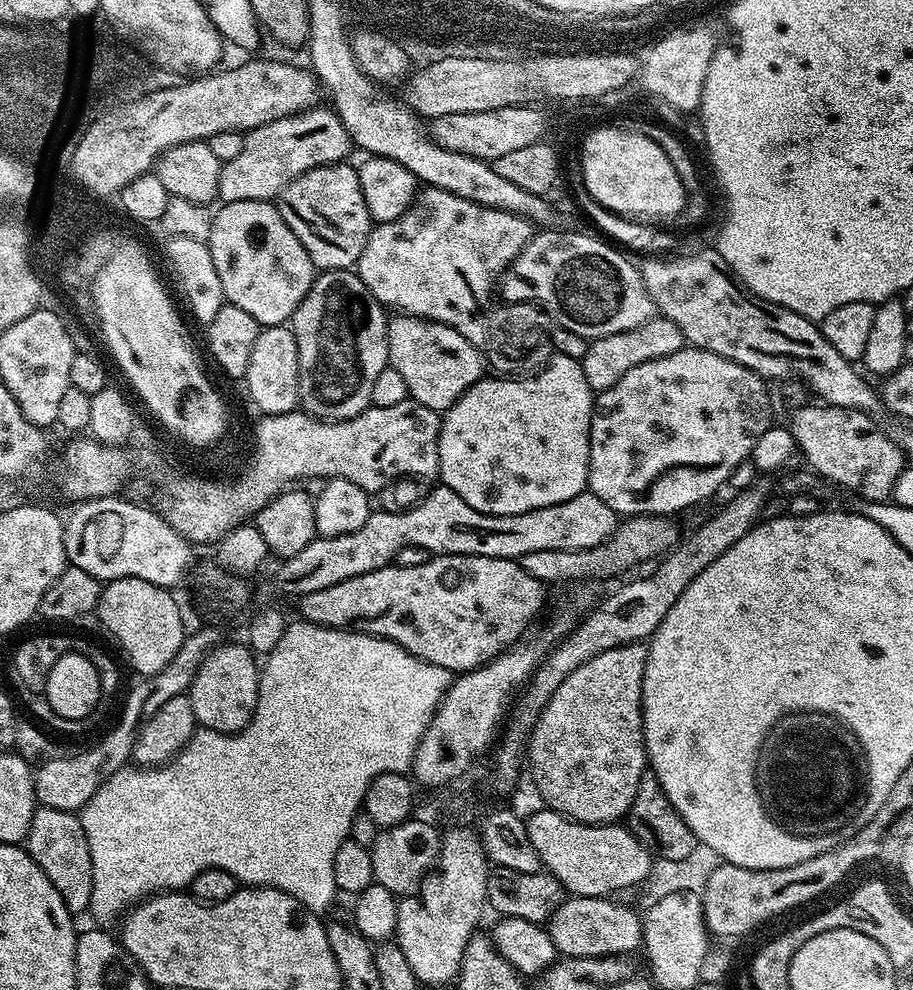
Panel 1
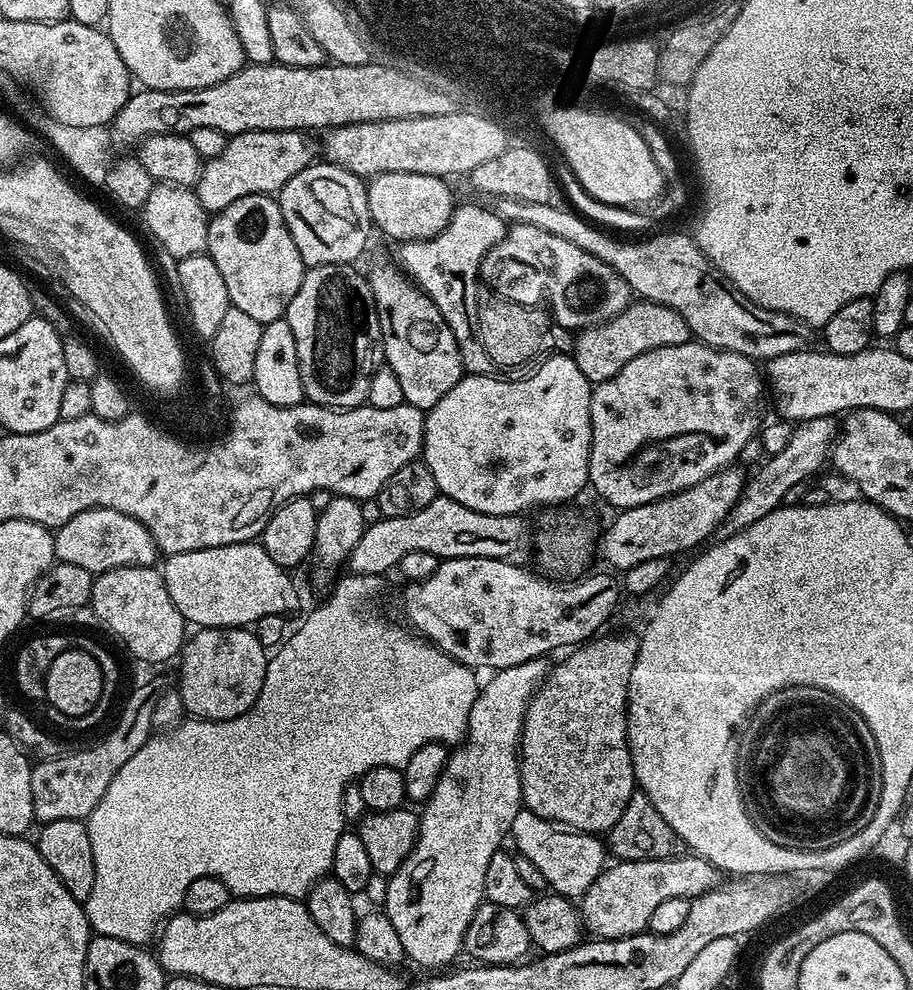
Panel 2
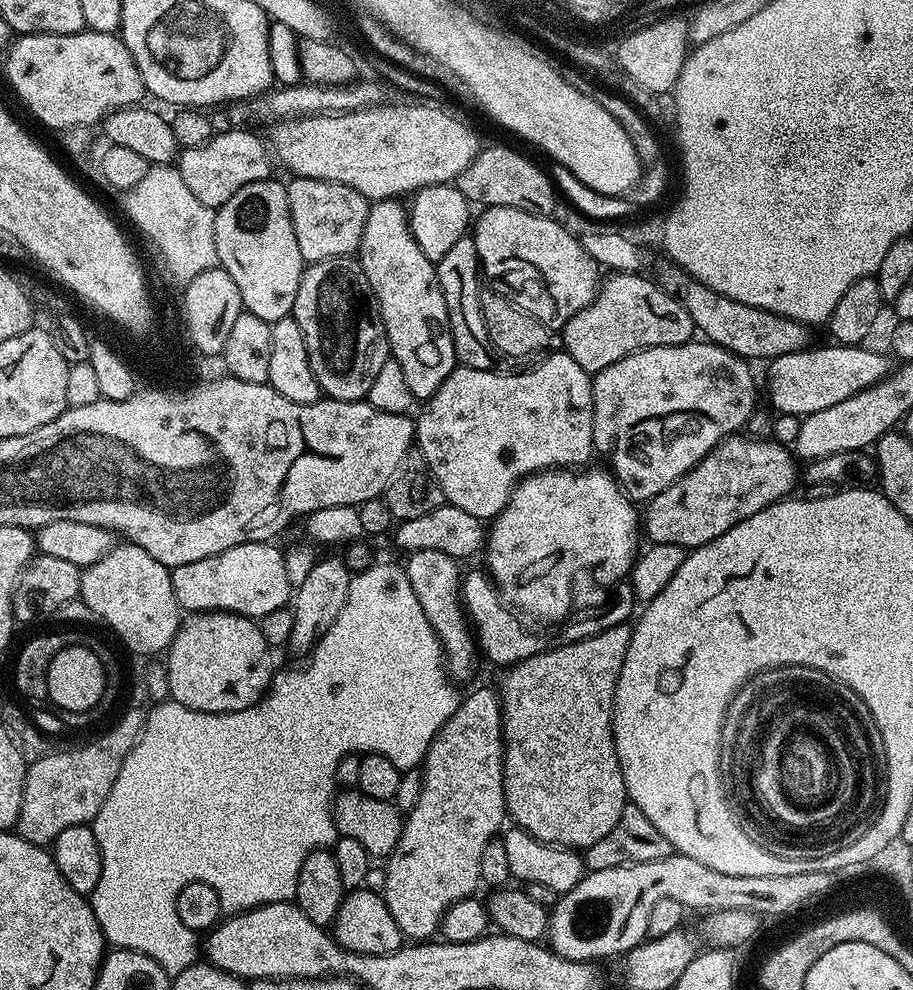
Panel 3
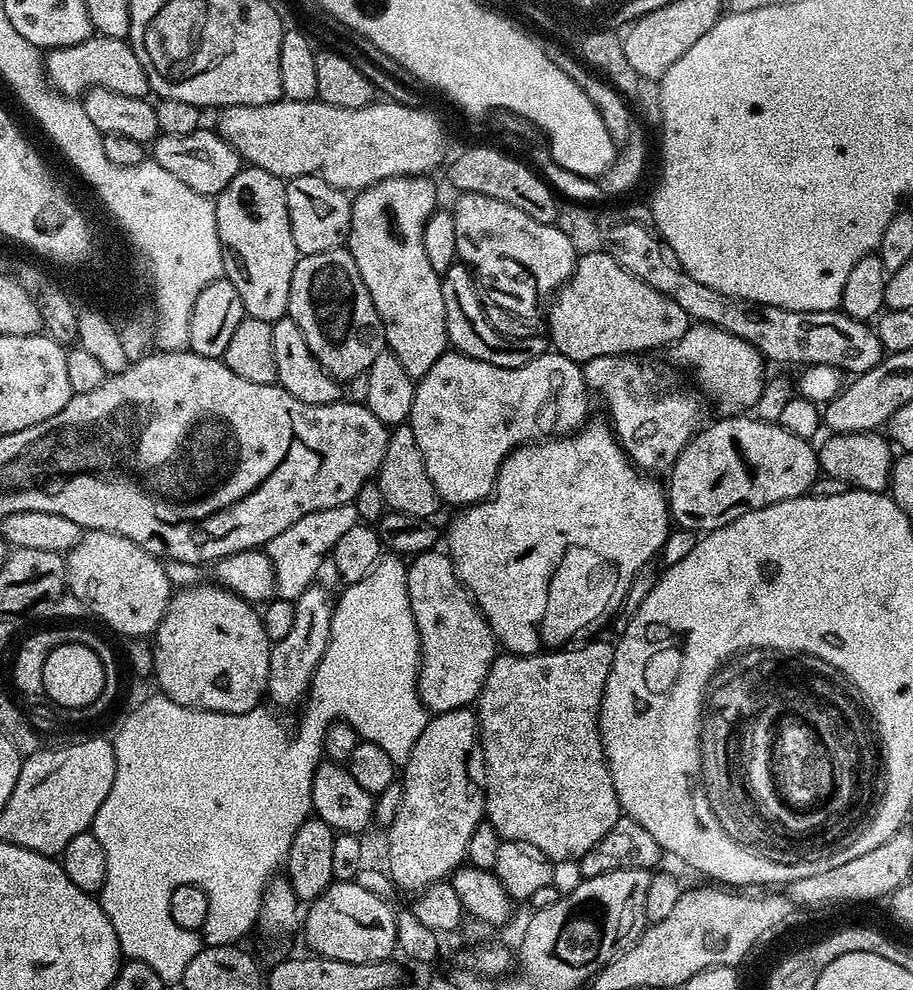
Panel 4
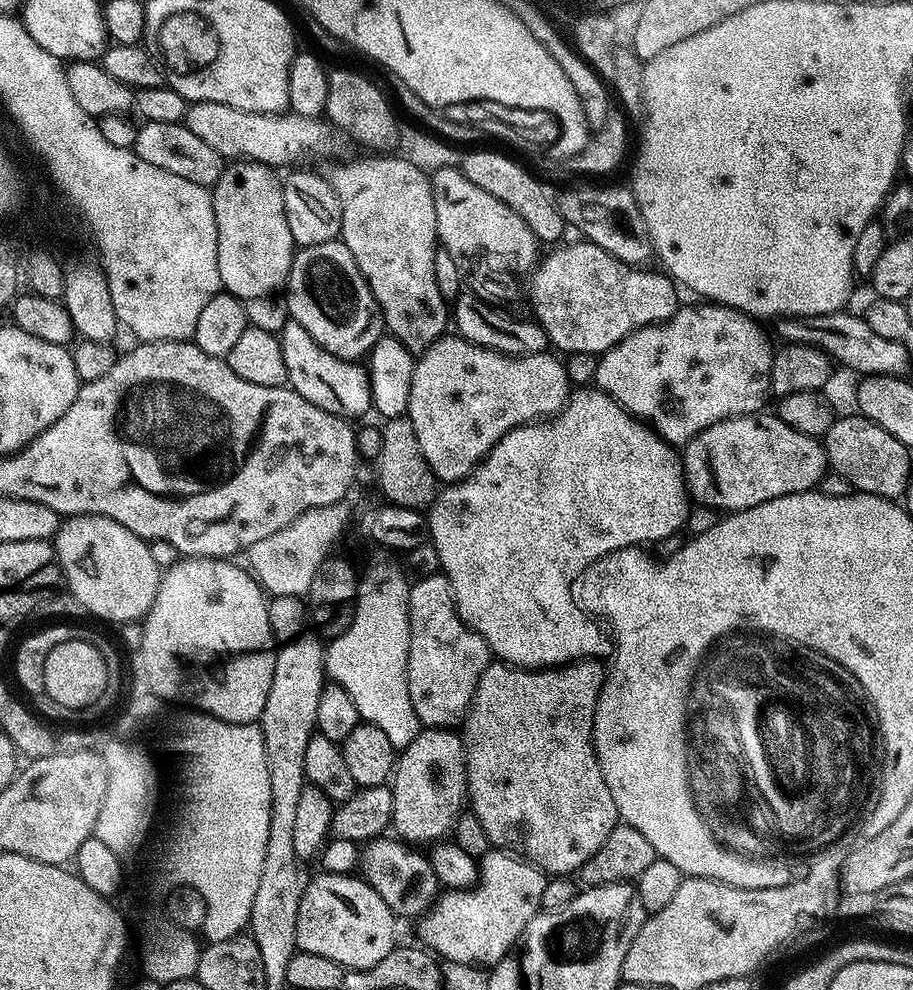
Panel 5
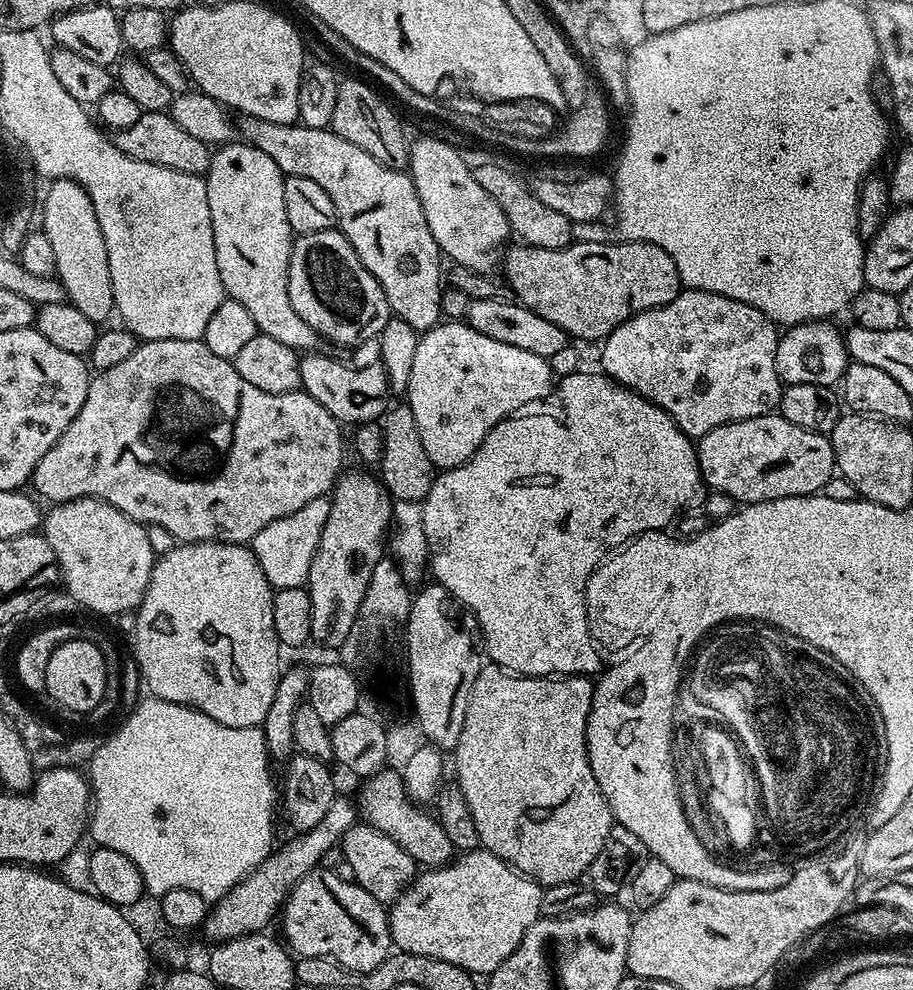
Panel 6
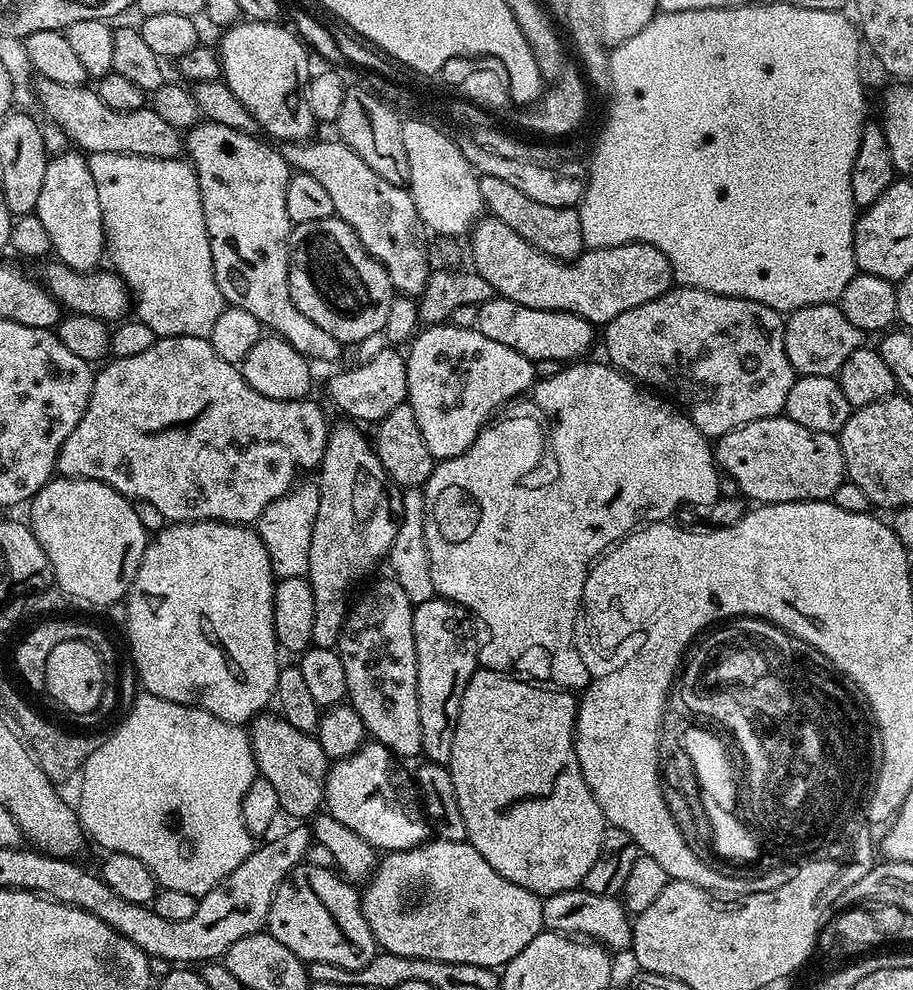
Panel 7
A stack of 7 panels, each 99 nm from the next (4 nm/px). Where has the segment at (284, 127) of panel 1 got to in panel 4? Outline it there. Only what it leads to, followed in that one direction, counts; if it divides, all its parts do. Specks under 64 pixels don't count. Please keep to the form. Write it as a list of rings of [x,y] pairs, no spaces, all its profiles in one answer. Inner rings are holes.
[[[197,130],[190,134],[161,134],[156,137],[150,148],[151,159],[162,166],[162,170],[167,170],[174,174],[174,178],[182,178],[190,190],[209,198],[219,196],[226,186],[240,172],[242,161],[238,153],[223,140],[219,132],[215,130]]]

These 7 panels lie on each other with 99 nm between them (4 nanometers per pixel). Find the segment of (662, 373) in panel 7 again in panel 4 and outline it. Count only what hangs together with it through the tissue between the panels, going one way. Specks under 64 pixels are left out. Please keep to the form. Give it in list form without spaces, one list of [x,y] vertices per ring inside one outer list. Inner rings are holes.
[[[696,322],[689,326],[686,334],[682,334],[682,338],[671,352],[682,367],[692,371],[697,384],[695,387],[701,393],[704,391],[721,408],[719,411],[723,415],[734,416],[755,409],[765,386],[766,361],[754,346],[750,346],[750,342],[718,326]]]

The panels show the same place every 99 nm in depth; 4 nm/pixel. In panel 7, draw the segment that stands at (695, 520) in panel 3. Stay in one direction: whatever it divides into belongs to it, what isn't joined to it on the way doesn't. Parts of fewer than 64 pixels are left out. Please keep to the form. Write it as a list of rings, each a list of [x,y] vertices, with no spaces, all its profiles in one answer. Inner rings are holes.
[[[783,414],[741,424],[732,429],[715,441],[714,455],[717,465],[727,475],[729,472],[733,482],[740,487],[739,495],[749,501],[756,500],[752,502],[757,505],[785,504],[799,500],[831,501],[834,490],[838,490],[838,486],[846,480],[839,435],[806,430],[806,426],[798,426],[798,422]]]

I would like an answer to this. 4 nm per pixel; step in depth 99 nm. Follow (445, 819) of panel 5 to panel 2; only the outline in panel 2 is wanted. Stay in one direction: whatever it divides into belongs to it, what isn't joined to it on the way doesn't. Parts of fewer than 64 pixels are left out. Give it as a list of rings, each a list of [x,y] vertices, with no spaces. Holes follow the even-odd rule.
[[[544,658],[518,662],[518,666],[493,671],[489,675],[492,677],[483,681],[479,694],[474,698],[474,706],[470,706],[466,739],[451,749],[434,790],[423,801],[424,812],[419,813],[420,832],[416,835],[412,853],[393,876],[387,877],[388,889],[384,892],[382,911],[390,918],[390,926],[394,926],[398,934],[405,957],[420,968],[447,969],[451,965],[448,963],[456,955],[461,955],[470,918],[474,918],[480,905],[485,903],[486,866],[490,858],[501,851],[503,844],[500,843],[511,833],[514,818],[518,818],[524,808],[520,781],[520,735],[532,695],[548,678],[548,662]]]

